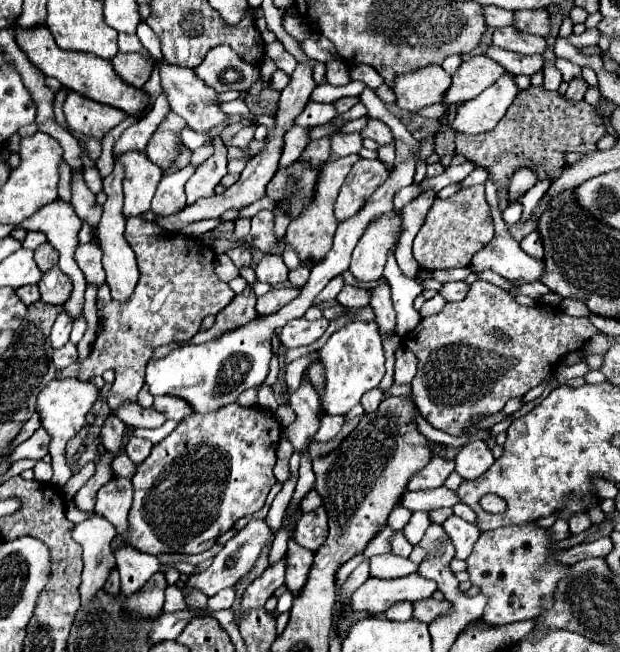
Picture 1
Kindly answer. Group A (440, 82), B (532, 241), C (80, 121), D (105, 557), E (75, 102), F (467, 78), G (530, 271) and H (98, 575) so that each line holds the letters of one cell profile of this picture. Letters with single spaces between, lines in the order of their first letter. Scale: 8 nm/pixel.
A
B
C E
D H
F
G

